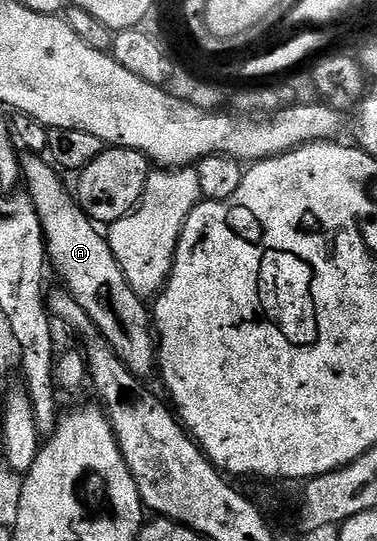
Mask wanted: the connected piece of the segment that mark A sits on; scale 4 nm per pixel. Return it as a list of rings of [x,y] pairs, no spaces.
[[[26,155],[21,162],[24,187],[33,199],[39,214],[41,229],[45,235],[45,250],[50,265],[57,267],[65,279],[64,287],[87,310],[91,322],[107,338],[118,358],[135,375],[148,378],[157,368],[157,346],[155,329],[151,323],[151,312],[146,301],[131,290],[108,239],[99,233],[98,225],[77,203],[74,193],[65,189],[62,173],[48,159]]]

